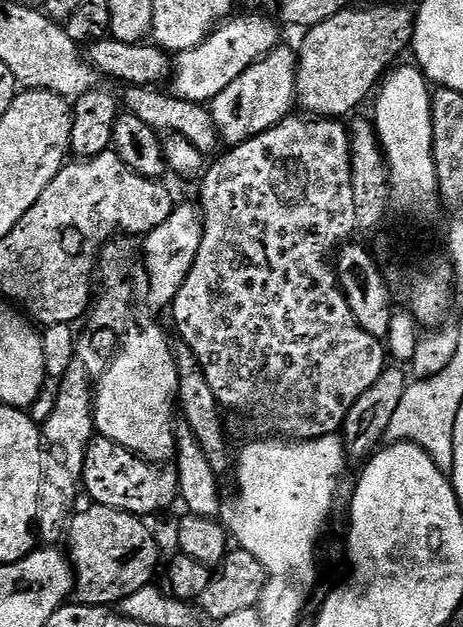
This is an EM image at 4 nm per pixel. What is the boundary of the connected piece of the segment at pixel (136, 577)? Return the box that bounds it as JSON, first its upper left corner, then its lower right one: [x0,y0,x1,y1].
[68,505,158,606]

